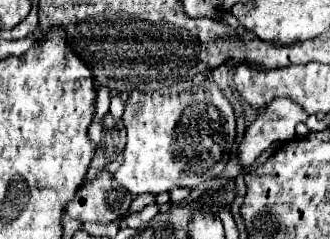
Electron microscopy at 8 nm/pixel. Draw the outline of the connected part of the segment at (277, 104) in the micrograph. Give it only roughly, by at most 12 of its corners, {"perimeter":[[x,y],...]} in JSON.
{"perimeter":[[275,98],[247,128],[239,162],[253,164],[271,144],[295,138],[309,116]]}

